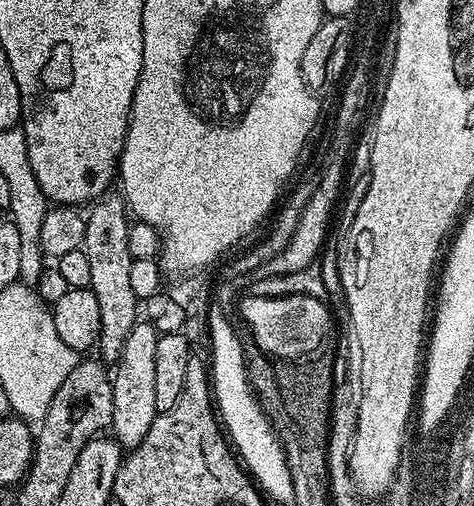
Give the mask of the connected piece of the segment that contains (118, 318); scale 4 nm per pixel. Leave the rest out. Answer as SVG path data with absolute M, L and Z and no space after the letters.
M104 195L90 205L91 213L88 211L85 216L87 225L82 250L89 258L90 289L97 298L97 304L101 310L97 352L100 352L98 355L104 361L115 362L122 355L126 339L129 338L129 334L137 323L135 311L138 308L140 311L141 302L133 294L133 278L129 274L132 261L129 250L129 230L131 229L129 209L122 195L111 195Z

